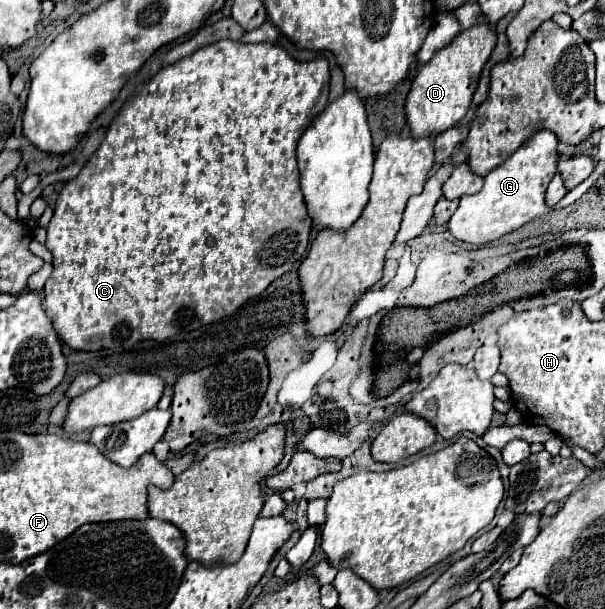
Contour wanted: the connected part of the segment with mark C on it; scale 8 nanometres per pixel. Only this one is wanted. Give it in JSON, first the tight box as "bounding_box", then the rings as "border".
{"bounding_box":[43,40,329,350],"border":[[[219,40],[161,68],[149,82],[145,82],[141,94],[131,96],[107,126],[101,146],[93,152],[79,176],[69,180],[57,196],[55,212],[47,226],[45,244],[53,254],[53,274],[43,288],[43,306],[59,338],[73,350],[101,350],[119,346],[131,348],[139,340],[161,342],[183,330],[199,328],[233,314],[243,302],[259,296],[275,278],[283,276],[297,260],[301,260],[309,246],[311,216],[307,214],[299,186],[295,148],[301,134],[309,126],[309,120],[325,108],[327,94],[329,64],[323,56],[309,62],[299,62],[291,58],[283,46],[269,42],[245,44],[235,40]]]}

